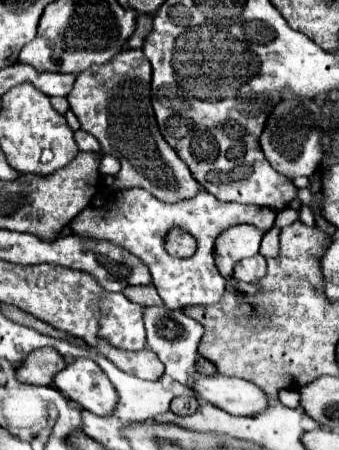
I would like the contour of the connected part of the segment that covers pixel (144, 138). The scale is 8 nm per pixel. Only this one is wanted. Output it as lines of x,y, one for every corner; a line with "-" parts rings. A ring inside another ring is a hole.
124,50
104,66
90,66
76,76
76,86
68,96
70,110
80,120
80,128
90,132
102,144
102,152
118,158
122,170
116,176
116,190
144,188
162,202
182,202
200,192
188,166
164,142
158,132
150,104
152,68
142,50

